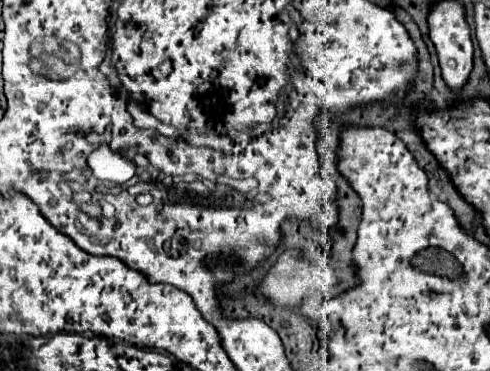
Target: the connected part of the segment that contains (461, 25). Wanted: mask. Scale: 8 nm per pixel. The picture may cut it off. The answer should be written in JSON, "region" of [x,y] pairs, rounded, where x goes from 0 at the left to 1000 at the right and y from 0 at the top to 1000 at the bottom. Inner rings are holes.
{"region":[[[904,3],[888,13],[876,35],[876,100],[888,116],[896,143],[904,218],[920,245],[937,251],[965,191],[965,116],[961,116],[957,73],[945,46],[945,13],[937,13],[933,3]]]}

